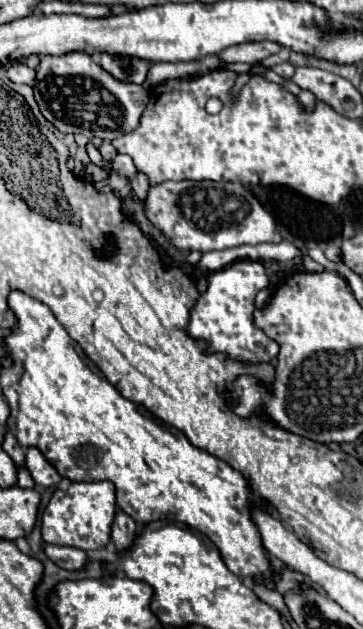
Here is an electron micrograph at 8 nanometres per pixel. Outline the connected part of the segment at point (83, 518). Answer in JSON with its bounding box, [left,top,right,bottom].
[43,481,115,551]

